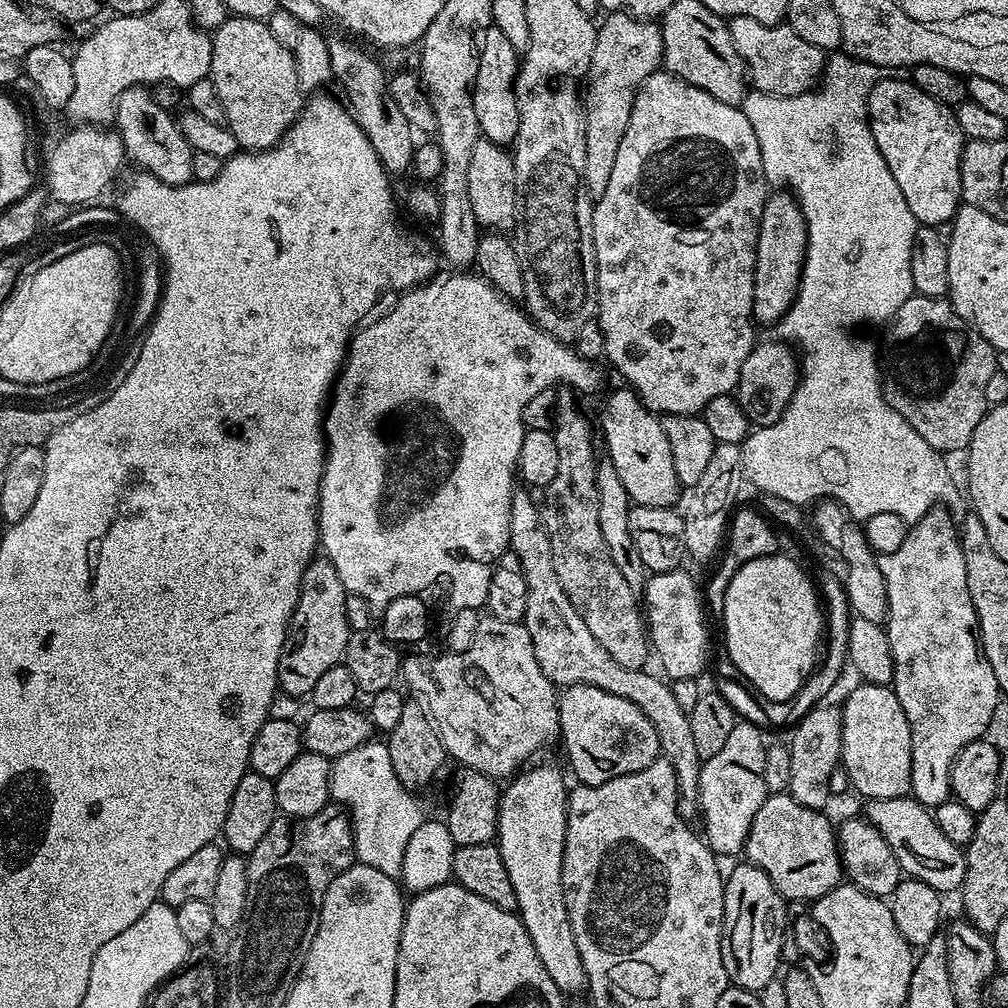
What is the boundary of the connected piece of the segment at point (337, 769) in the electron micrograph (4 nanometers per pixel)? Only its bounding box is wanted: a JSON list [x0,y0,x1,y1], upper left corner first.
[332,738,426,878]

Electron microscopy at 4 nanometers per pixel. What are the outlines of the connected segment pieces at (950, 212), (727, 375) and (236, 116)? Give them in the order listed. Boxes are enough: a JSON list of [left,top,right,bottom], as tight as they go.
[[868,78,966,225],[592,70,770,416],[208,15,302,152]]

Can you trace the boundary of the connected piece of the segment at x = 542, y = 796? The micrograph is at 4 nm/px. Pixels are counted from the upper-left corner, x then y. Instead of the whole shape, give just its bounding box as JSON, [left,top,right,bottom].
[494,764,588,994]

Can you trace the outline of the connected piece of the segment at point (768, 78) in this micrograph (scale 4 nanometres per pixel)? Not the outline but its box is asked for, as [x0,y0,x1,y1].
[728,16,826,96]

